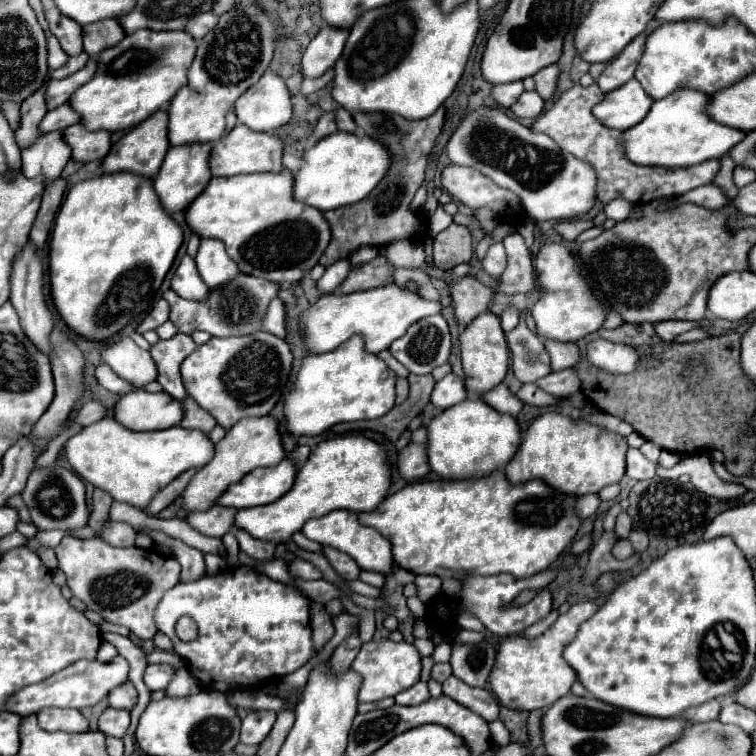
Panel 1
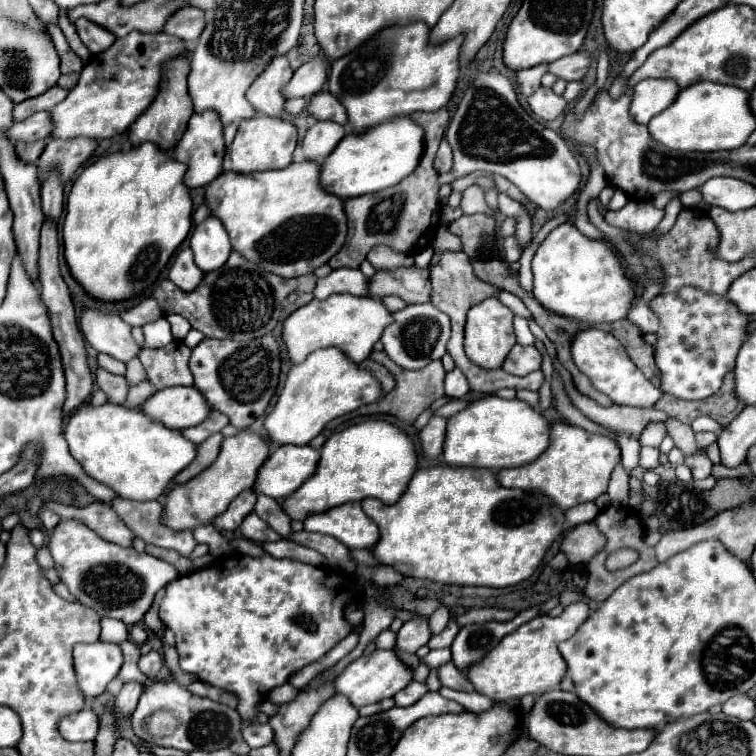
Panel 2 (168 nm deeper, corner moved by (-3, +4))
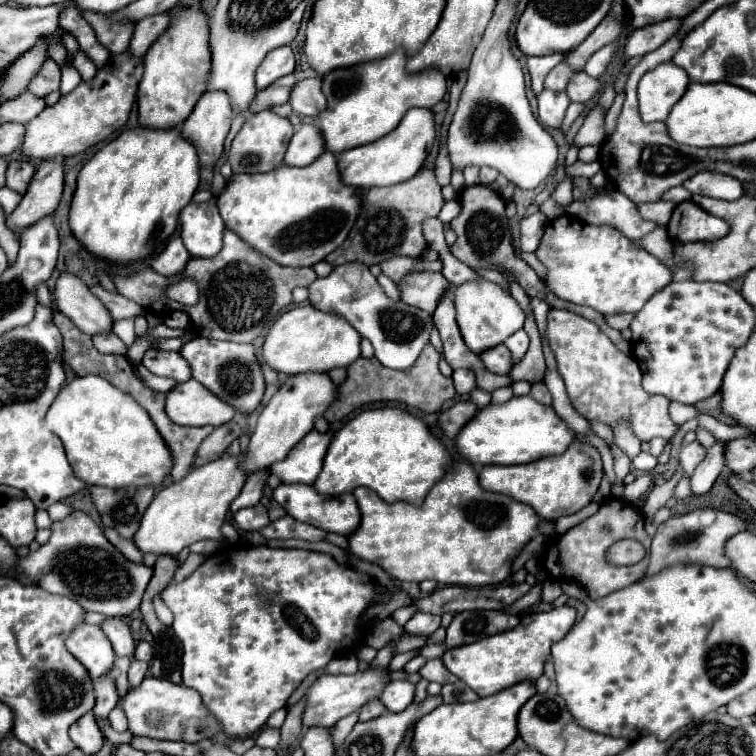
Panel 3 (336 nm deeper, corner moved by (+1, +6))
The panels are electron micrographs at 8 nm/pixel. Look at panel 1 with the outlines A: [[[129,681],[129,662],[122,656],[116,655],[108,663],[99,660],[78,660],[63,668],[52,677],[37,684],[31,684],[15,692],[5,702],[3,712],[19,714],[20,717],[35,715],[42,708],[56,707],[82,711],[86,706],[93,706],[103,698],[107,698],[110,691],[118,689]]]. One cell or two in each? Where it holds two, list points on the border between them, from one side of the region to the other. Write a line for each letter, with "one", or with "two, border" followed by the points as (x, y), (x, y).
A: one

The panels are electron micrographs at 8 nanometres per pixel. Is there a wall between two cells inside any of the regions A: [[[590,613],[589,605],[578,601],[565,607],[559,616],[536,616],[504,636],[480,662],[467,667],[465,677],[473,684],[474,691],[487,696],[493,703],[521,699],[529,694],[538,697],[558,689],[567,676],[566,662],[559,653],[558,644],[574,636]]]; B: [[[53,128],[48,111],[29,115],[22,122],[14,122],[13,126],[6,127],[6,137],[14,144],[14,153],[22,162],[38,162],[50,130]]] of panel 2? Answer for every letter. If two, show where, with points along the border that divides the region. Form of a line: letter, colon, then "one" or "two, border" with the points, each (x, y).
A: one
B: two, border (46, 140), (37, 139), (32, 142), (18, 140), (15, 145)

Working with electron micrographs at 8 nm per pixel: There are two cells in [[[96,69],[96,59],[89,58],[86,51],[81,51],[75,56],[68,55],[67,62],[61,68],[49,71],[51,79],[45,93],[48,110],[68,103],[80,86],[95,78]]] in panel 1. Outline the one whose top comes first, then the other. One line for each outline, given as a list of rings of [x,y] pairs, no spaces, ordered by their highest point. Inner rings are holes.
[[[81,51],[75,56],[69,56],[65,65],[61,66],[61,68],[54,69],[49,71],[49,77],[51,79],[62,79],[70,76],[77,70],[82,69],[86,62],[89,60],[88,54],[86,51]]]
[[[89,58],[86,65],[82,69],[77,70],[70,76],[62,79],[50,79],[46,86],[46,103],[48,110],[63,106],[68,103],[72,94],[80,88],[80,86],[87,84],[94,77],[97,69],[97,61],[95,58]]]

